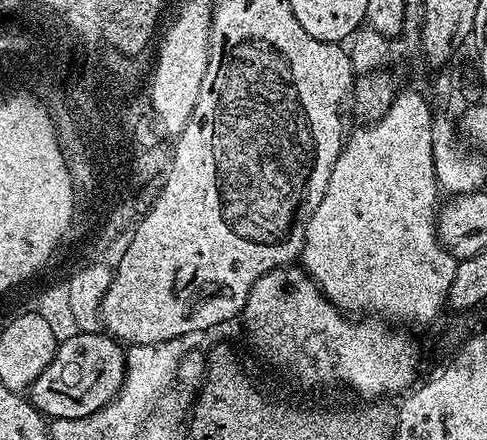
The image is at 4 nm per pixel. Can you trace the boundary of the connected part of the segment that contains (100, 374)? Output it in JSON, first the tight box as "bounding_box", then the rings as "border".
{"bounding_box":[27,330,126,420],"border":[[[78,330],[76,334],[58,342],[51,365],[35,377],[27,392],[33,408],[50,420],[82,419],[103,409],[121,392],[125,380],[126,352],[118,340],[100,330]]]}

